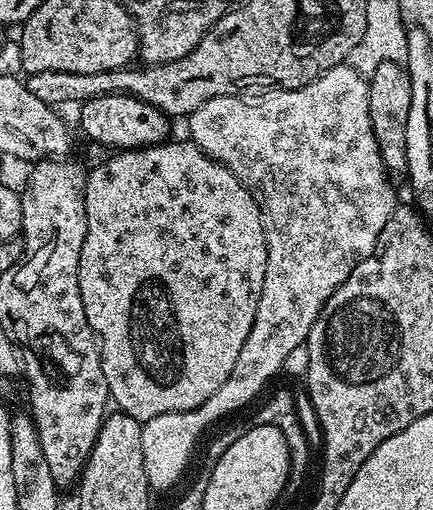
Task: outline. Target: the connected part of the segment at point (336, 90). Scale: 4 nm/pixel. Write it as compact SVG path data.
M343 63L325 69L302 88L265 90L248 98L244 95L211 98L187 117L188 139L212 160L218 160L231 170L255 198L267 238L267 270L251 334L247 334L247 342L243 342L243 350L239 350L235 370L231 370L227 382L223 382L207 402L191 410L159 414L159 418L142 423L143 470L147 470L150 489L173 488L180 482L205 427L220 416L251 403L260 394L261 387L284 366L285 359L308 341L311 326L333 291L343 286L351 270L375 250L375 242L383 226L387 226L387 218L391 218L399 206L399 200L379 154L379 142L375 142L367 106L368 93L368 79Z

